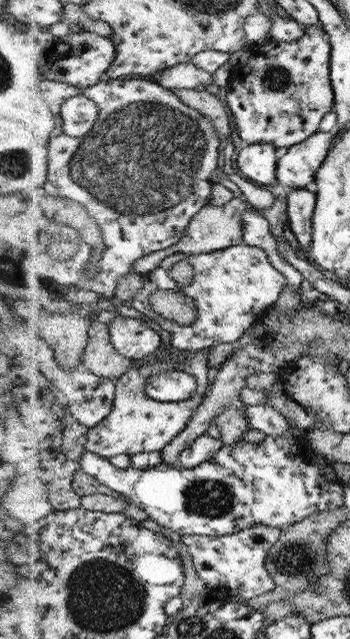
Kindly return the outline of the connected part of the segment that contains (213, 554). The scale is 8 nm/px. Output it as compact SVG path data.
M257 524L236 534L208 536L185 534L183 542L188 546L197 574L210 590L220 597L242 595L246 600L276 590L276 581L267 567L268 556L285 531L282 526Z

